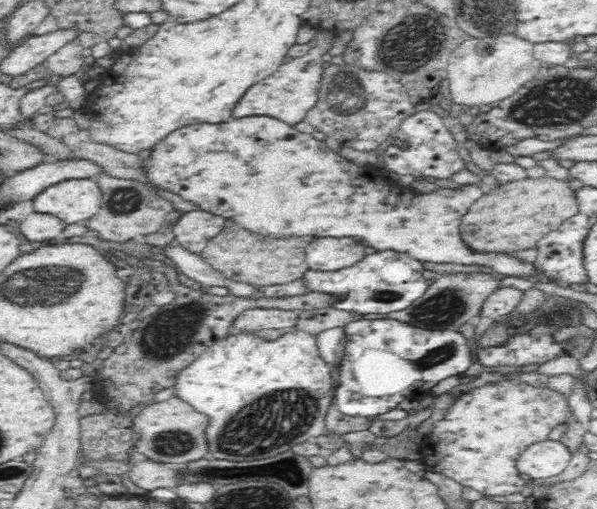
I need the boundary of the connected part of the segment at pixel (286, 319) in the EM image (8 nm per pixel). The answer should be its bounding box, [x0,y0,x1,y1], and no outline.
[233,308,298,333]

